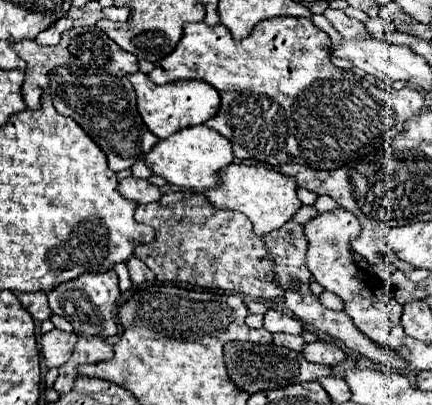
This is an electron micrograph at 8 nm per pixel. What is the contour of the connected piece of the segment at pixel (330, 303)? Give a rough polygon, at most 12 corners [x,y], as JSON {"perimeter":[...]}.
{"perimeter":[[329,291],[319,297],[327,309],[343,311],[343,301]]}

